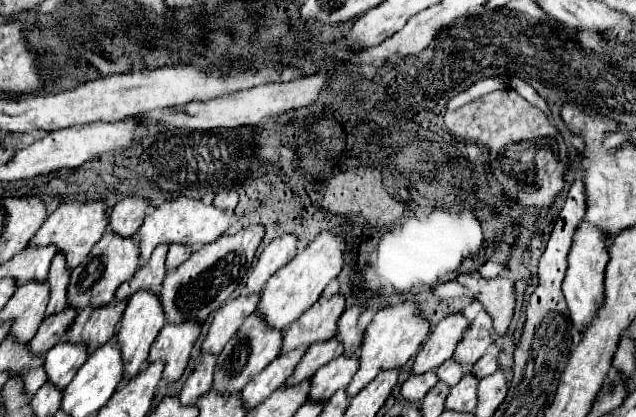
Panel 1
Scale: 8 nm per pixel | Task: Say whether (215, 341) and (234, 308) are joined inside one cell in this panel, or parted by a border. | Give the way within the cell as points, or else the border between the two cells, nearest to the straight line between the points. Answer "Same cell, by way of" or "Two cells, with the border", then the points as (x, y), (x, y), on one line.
Same cell, by way of (229, 326)

